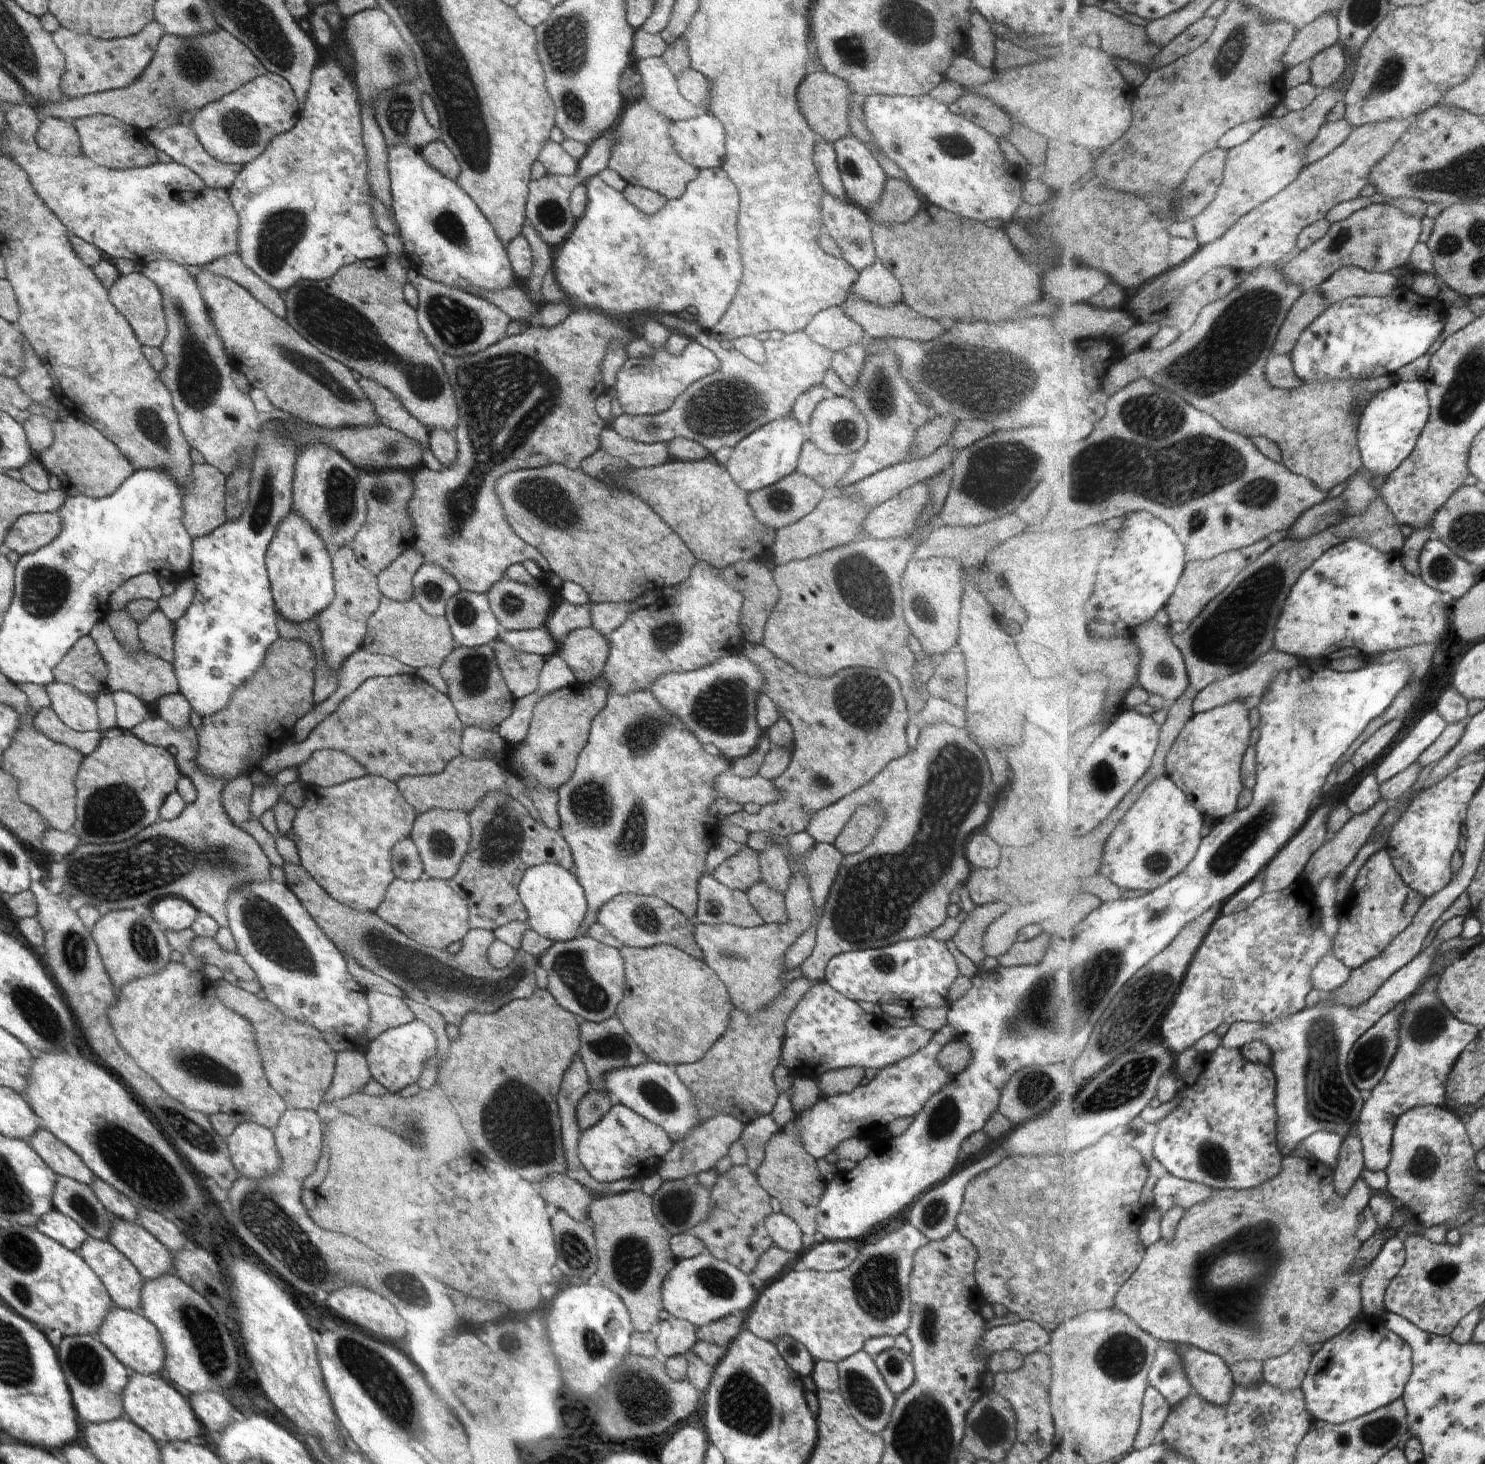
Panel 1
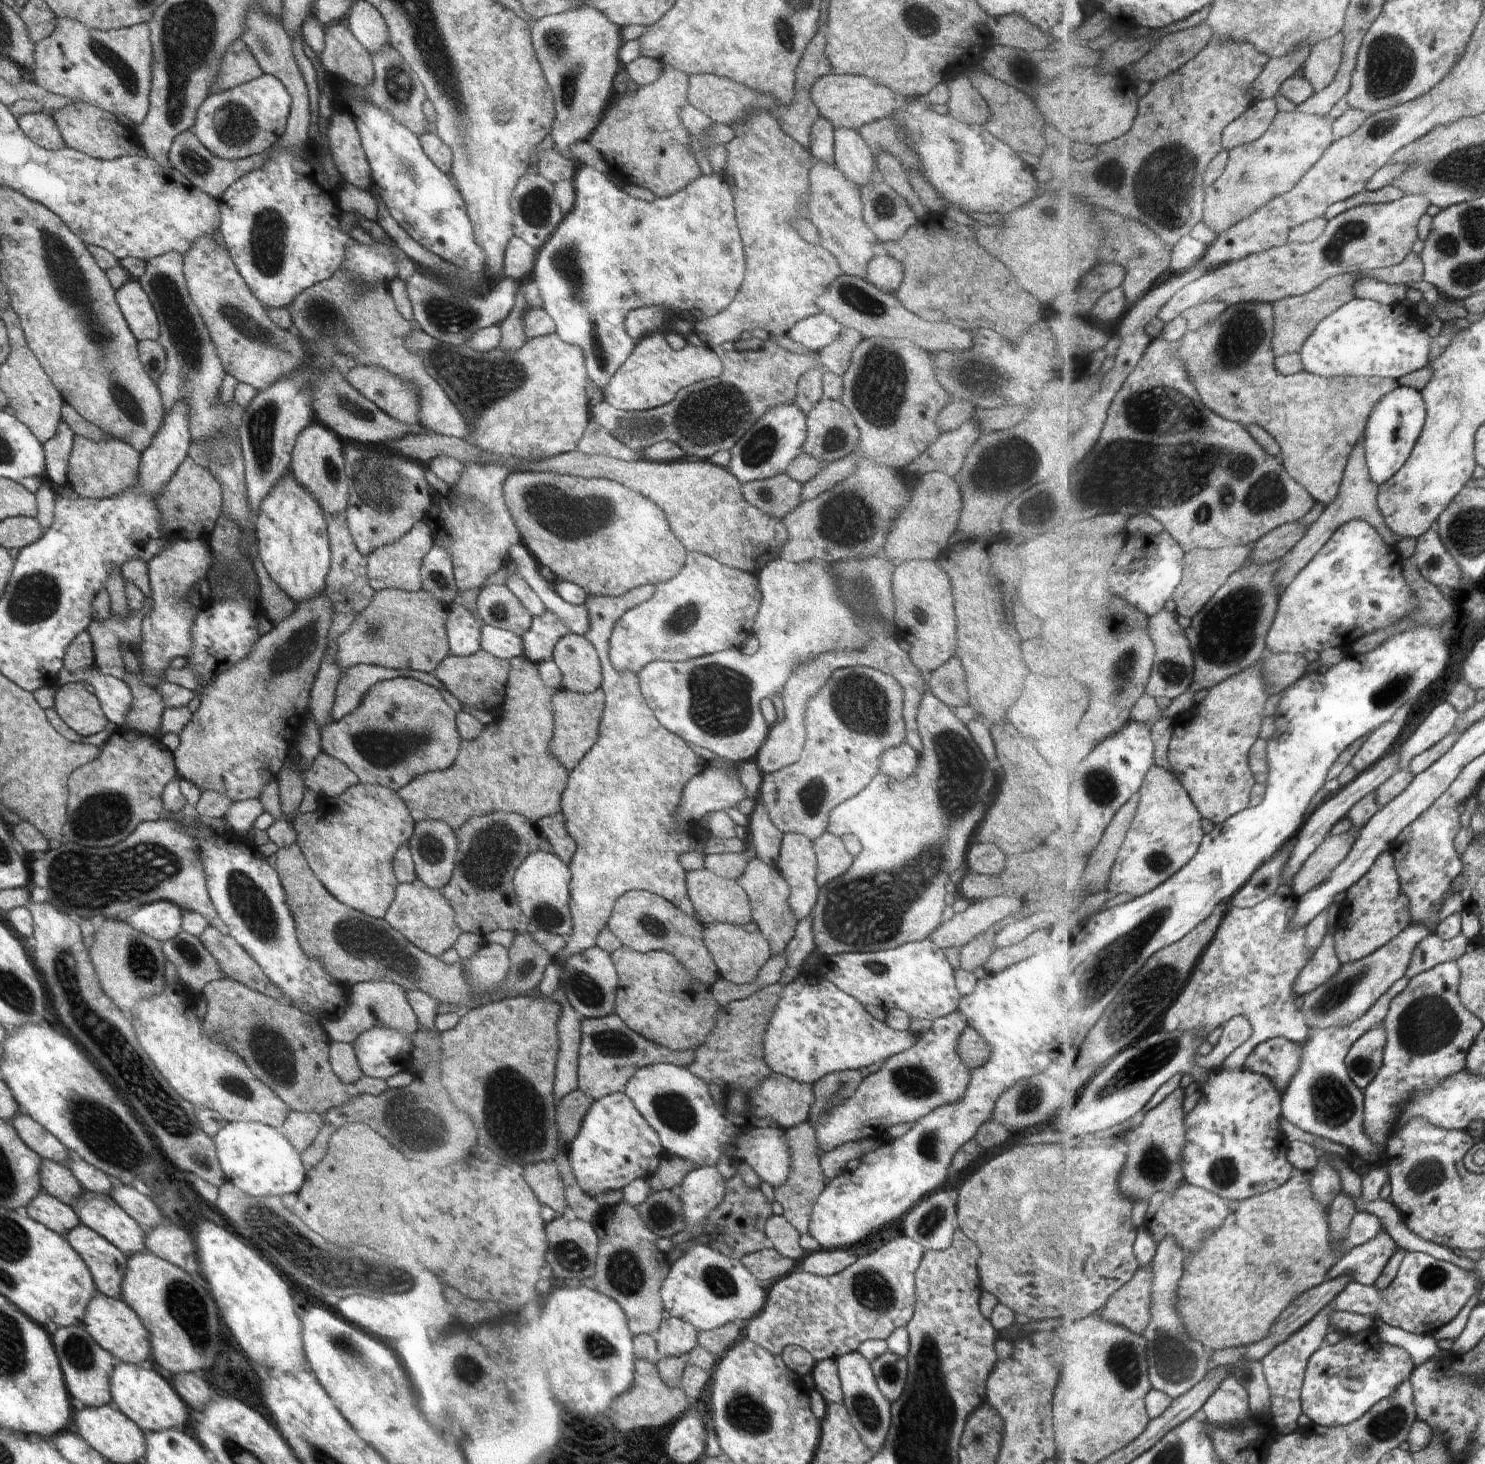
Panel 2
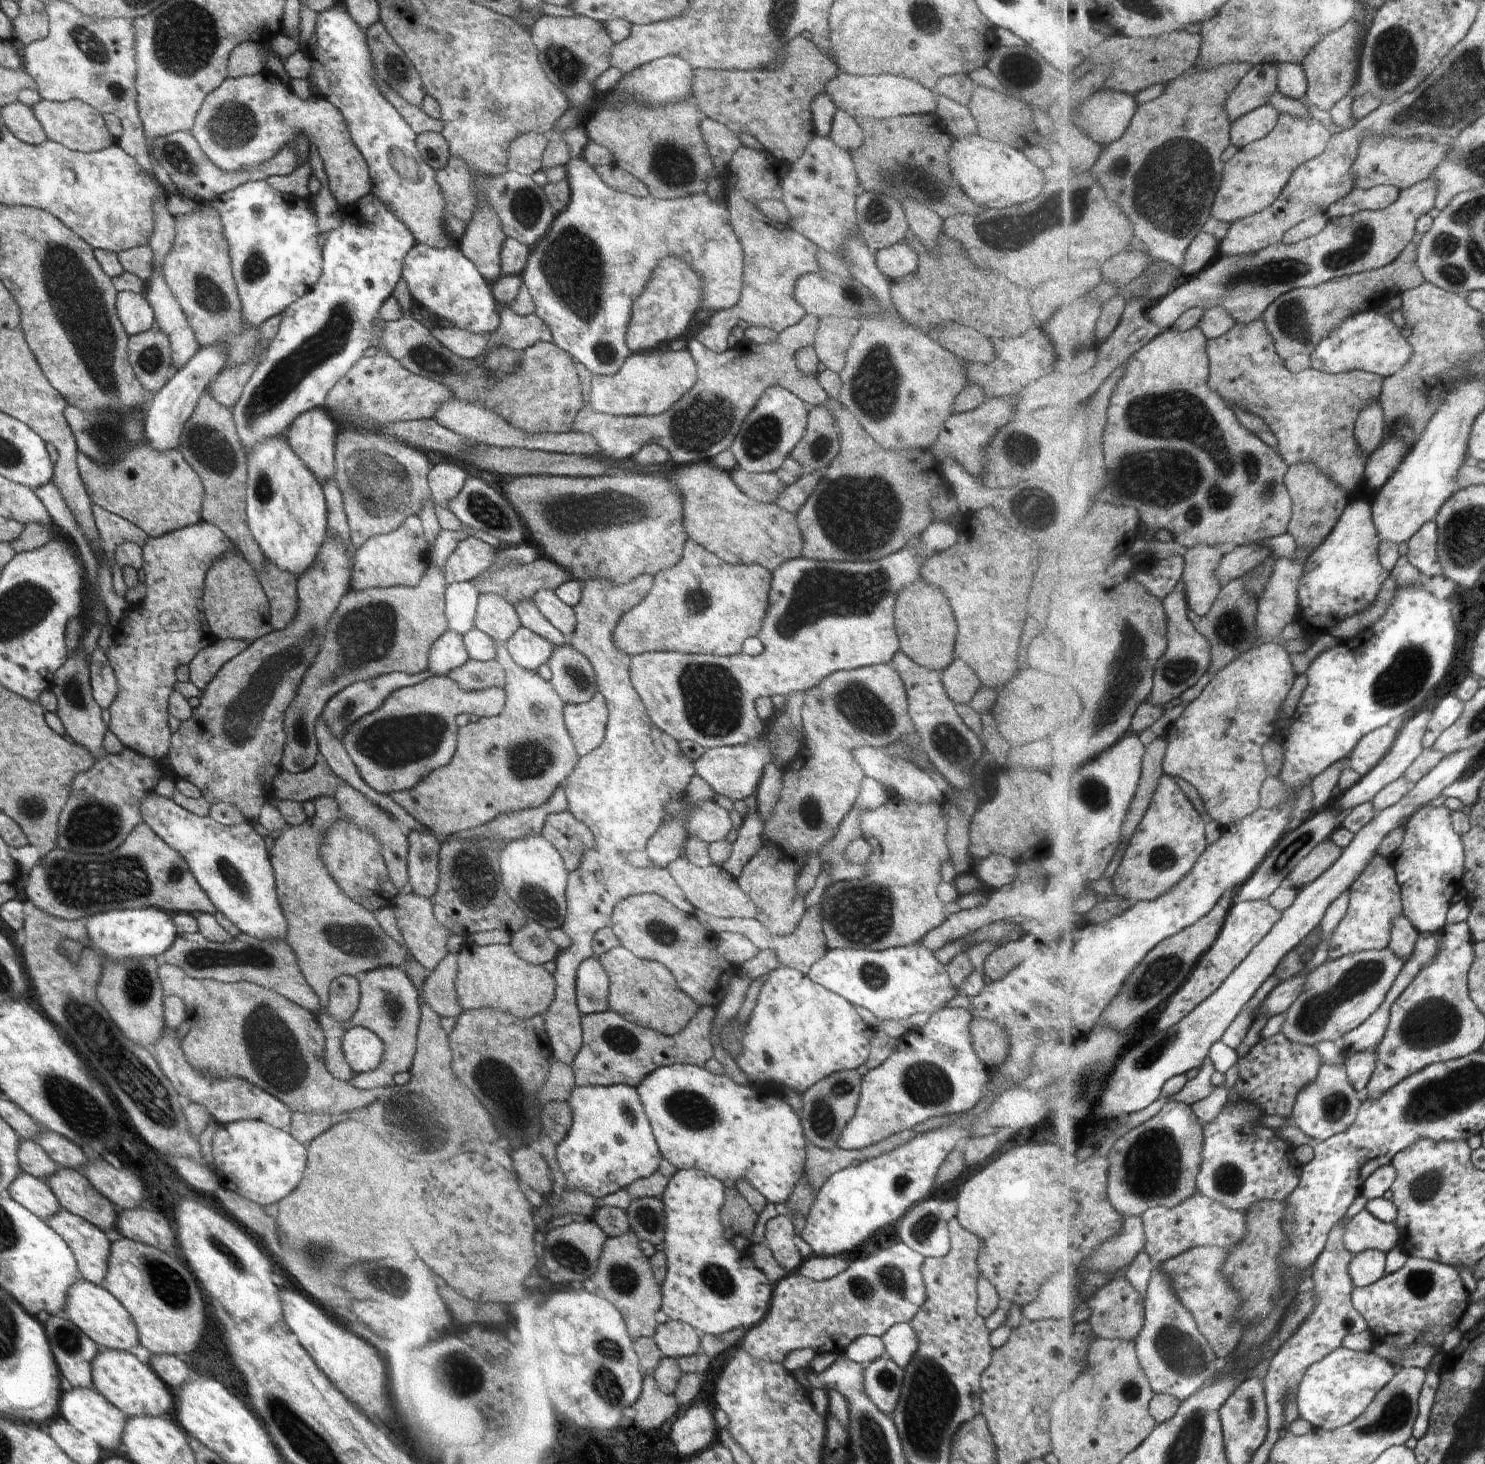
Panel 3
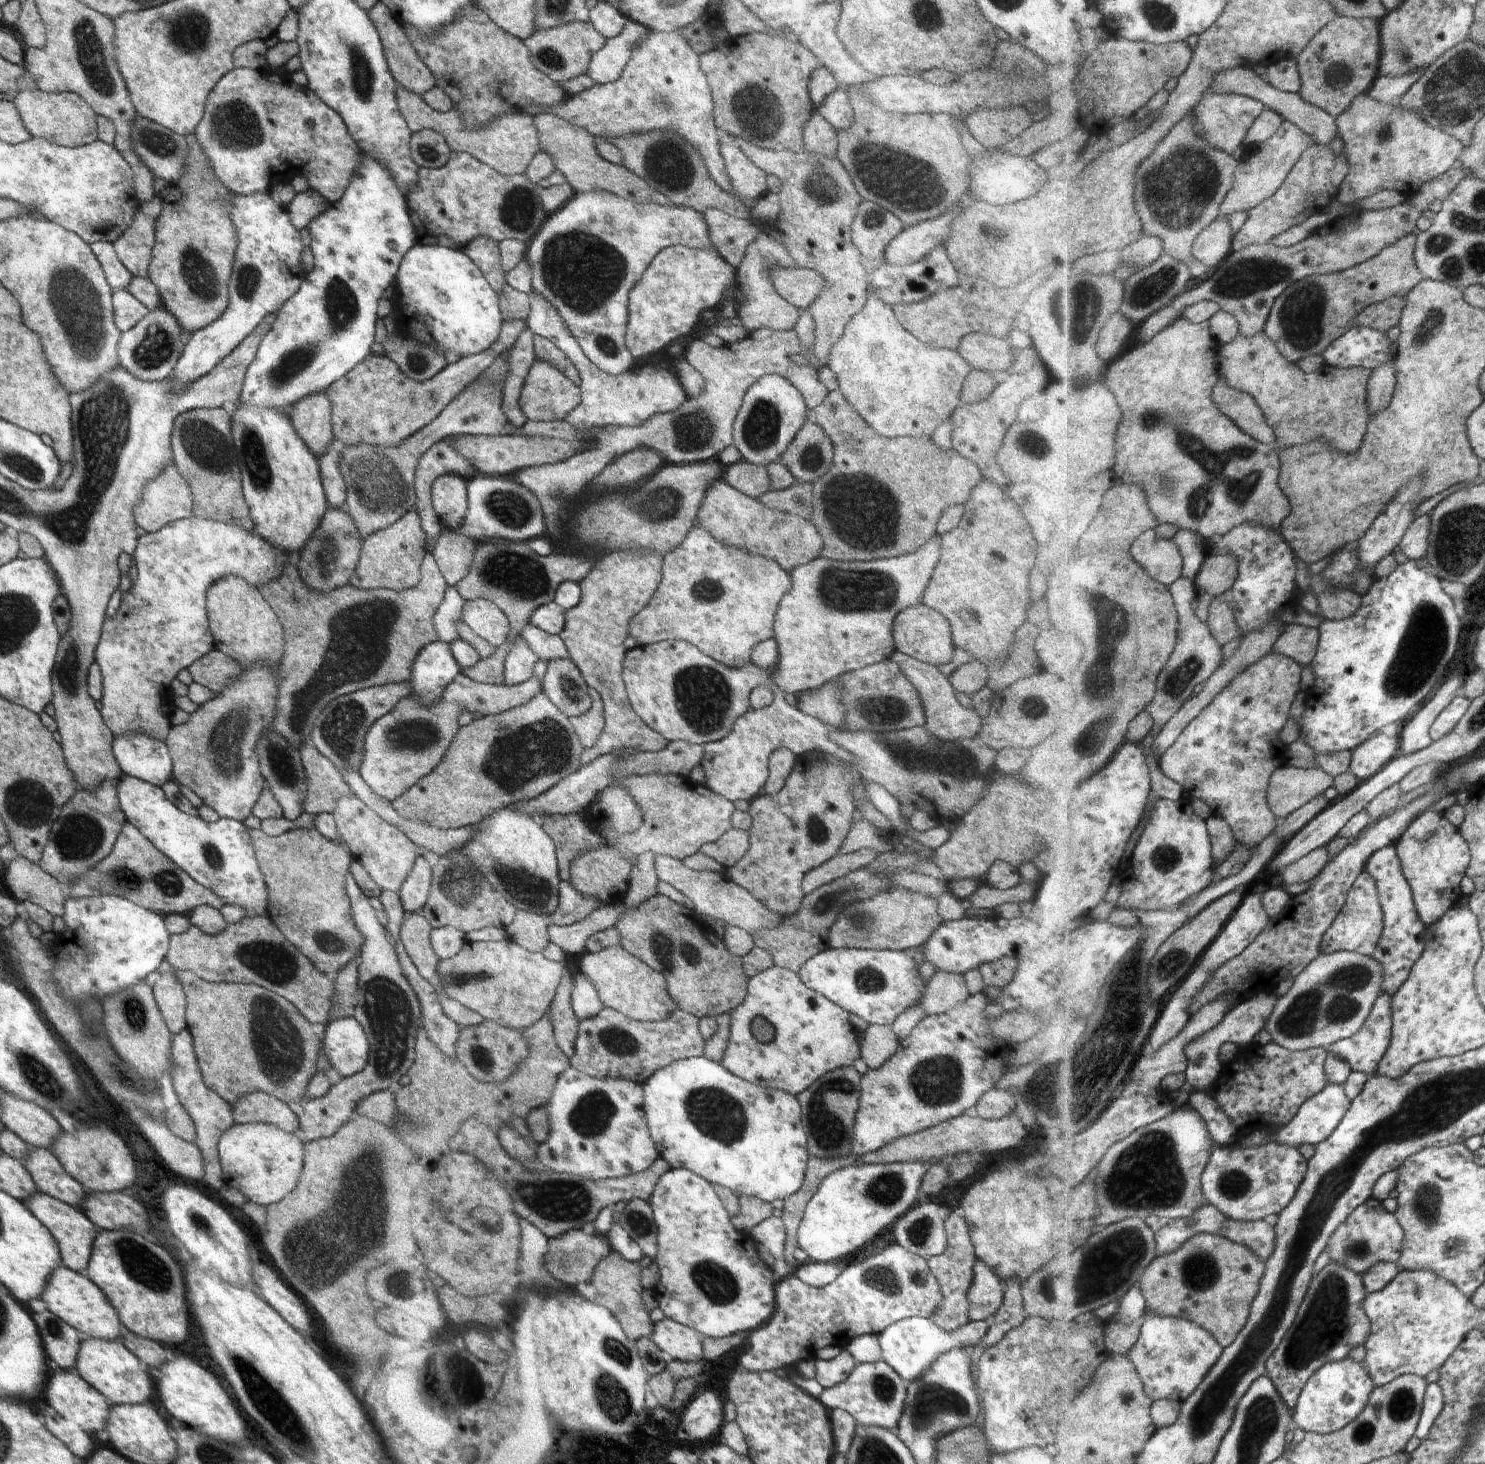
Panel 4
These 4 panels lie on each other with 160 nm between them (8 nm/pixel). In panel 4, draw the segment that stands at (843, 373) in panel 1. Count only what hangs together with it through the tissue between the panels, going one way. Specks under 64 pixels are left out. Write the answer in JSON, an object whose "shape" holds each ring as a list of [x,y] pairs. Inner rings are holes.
{"shape":[[[732,138],[756,166],[782,181],[777,194],[781,212],[774,226],[784,235],[785,247],[798,267],[815,270],[826,281],[825,289],[808,309],[815,322],[815,345],[812,351],[826,366],[832,345],[844,334],[850,319],[864,308],[867,299],[869,265],[851,239],[851,224],[863,198],[836,157],[816,156],[804,150],[799,153],[771,151],[743,138]]]}

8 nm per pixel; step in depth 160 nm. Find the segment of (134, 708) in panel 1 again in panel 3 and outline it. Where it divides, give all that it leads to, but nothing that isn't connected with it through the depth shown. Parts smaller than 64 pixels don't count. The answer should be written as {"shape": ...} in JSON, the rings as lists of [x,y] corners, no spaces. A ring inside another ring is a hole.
{"shape":[[[102,649],[96,650],[89,664],[89,679],[94,700],[101,709],[109,709],[115,701],[119,686],[107,654]]]}

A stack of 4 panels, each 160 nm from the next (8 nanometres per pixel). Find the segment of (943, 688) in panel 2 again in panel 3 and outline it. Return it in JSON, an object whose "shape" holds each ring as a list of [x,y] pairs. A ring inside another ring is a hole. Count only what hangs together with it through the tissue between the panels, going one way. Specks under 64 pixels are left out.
{"shape":[[[954,660],[940,672],[946,694],[956,705],[967,705],[981,688],[980,679],[963,660]]]}

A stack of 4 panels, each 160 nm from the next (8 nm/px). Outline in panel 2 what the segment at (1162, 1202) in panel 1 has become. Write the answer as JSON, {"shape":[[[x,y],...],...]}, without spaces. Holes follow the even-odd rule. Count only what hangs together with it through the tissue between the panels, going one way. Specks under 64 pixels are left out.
{"shape":[[[1184,1181],[1173,1193],[1158,1192],[1150,1199],[1151,1207],[1146,1226],[1153,1232],[1159,1244],[1170,1235],[1176,1237],[1187,1252],[1201,1247],[1207,1232],[1218,1230],[1227,1221],[1231,1211],[1230,1200],[1188,1181]]]}

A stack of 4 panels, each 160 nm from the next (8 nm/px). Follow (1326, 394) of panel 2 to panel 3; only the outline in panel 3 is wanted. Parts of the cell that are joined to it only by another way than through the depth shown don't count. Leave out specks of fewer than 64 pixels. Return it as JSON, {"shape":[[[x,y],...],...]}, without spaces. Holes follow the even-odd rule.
{"shape":[[[1264,316],[1257,318],[1254,322],[1250,324],[1244,324],[1244,322],[1237,321],[1237,323],[1230,329],[1229,333],[1223,334],[1221,337],[1209,339],[1209,343],[1207,346],[1208,354],[1211,360],[1211,379],[1209,380],[1209,384],[1211,385],[1211,389],[1219,392],[1224,400],[1227,400],[1232,408],[1234,408],[1235,404],[1242,406],[1249,413],[1254,413],[1255,415],[1264,417],[1264,420],[1267,420],[1267,423],[1270,425],[1271,429],[1280,436],[1279,452],[1284,457],[1284,460],[1287,461],[1290,468],[1295,467],[1296,464],[1308,463],[1312,461],[1314,464],[1317,464],[1323,473],[1326,473],[1334,482],[1337,482],[1345,491],[1352,493],[1354,490],[1360,488],[1360,486],[1366,480],[1366,471],[1367,471],[1367,460],[1369,457],[1366,457],[1363,454],[1363,450],[1361,449],[1359,440],[1356,436],[1357,431],[1357,423],[1359,422],[1360,415],[1364,412],[1365,409],[1378,403],[1381,400],[1381,396],[1383,394],[1384,385],[1386,382],[1386,378],[1378,373],[1371,373],[1370,371],[1361,371],[1355,370],[1347,373],[1327,373],[1320,372],[1320,370],[1316,370],[1312,367],[1312,370],[1308,370],[1308,372],[1302,372],[1302,374],[1294,374],[1287,367],[1285,360],[1283,357],[1279,355],[1277,351],[1276,341],[1272,336],[1271,329],[1268,328],[1267,322],[1264,319]]]}

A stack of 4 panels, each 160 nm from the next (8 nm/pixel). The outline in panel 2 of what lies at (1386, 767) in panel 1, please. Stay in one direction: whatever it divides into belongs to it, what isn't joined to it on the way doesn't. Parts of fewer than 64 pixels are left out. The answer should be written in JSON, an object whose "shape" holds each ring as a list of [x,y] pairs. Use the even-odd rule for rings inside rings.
{"shape":[[[1448,700],[1442,701],[1427,716],[1425,721],[1417,728],[1416,732],[1402,746],[1399,754],[1400,769],[1408,769],[1410,762],[1440,740],[1444,740],[1450,732],[1454,731],[1459,721],[1460,712]]]}

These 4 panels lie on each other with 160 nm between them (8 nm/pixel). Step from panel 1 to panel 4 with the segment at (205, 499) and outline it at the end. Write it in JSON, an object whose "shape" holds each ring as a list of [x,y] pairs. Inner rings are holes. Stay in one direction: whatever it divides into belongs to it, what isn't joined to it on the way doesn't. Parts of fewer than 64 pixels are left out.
{"shape":[[[170,461],[155,479],[149,480],[143,488],[140,502],[133,508],[133,515],[137,526],[148,533],[155,533],[162,527],[180,519],[187,519],[193,515],[193,494],[188,481],[179,471],[174,461]]]}

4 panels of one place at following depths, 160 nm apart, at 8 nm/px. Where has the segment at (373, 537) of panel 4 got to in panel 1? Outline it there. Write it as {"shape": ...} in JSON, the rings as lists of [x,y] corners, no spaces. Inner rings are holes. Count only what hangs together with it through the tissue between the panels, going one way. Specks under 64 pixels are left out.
{"shape":[[[412,546],[408,547],[378,576],[378,588],[384,597],[406,602],[413,597],[412,577],[424,564],[424,557]]]}

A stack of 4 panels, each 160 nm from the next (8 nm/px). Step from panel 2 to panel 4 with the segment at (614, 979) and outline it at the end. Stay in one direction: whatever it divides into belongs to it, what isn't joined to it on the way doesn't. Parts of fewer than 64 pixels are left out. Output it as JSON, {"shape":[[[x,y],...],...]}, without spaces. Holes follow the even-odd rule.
{"shape":[[[580,970],[573,978],[571,1007],[580,1021],[582,1019],[591,1019],[605,1007],[605,1004],[600,1000],[597,988]]]}

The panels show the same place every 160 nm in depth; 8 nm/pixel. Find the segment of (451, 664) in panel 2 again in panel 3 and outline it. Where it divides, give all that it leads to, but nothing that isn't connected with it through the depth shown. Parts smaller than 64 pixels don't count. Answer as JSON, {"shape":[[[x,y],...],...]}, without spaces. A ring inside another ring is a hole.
{"shape":[[[469,658],[462,666],[449,670],[447,677],[463,691],[481,691],[485,688],[506,686],[504,669],[496,660],[480,662]]]}

